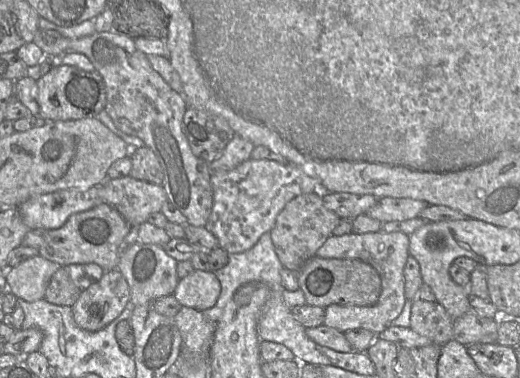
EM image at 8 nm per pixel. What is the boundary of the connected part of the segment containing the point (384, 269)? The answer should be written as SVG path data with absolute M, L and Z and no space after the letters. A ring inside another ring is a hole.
M403 232L348 233L340 236L330 235L317 250L316 255L323 258L359 259L370 264L381 278L381 294L373 306L360 307L333 304L325 308L323 325L343 333L355 329L367 329L379 335L393 325L401 314L405 302L404 267L409 253L409 235Z

